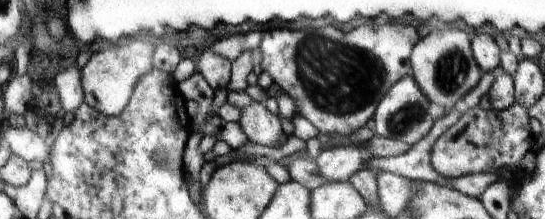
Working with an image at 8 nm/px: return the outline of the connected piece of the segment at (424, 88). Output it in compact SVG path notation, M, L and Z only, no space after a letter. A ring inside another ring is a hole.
M431 30L425 38L421 38L421 42L415 44L411 52L409 76L415 80L415 84L419 86L421 94L429 100L429 104L433 102L445 108L445 112L449 112L449 108L477 84L481 68L479 64L475 64L477 60L471 56L471 52L473 50L469 50L469 40L465 32L459 30L443 30L443 32Z

